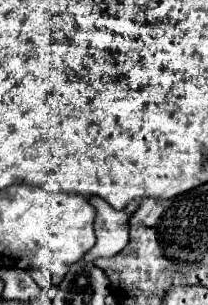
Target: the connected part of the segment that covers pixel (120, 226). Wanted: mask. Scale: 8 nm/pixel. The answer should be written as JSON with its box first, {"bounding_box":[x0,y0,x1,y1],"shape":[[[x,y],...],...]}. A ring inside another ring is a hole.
{"bounding_box":[84,197,128,263],"shape":[[[90,197],[90,205],[96,209],[94,217],[94,233],[96,243],[84,255],[84,261],[92,263],[98,257],[114,257],[128,243],[128,215],[126,211],[116,211],[106,205],[100,197]]]}

